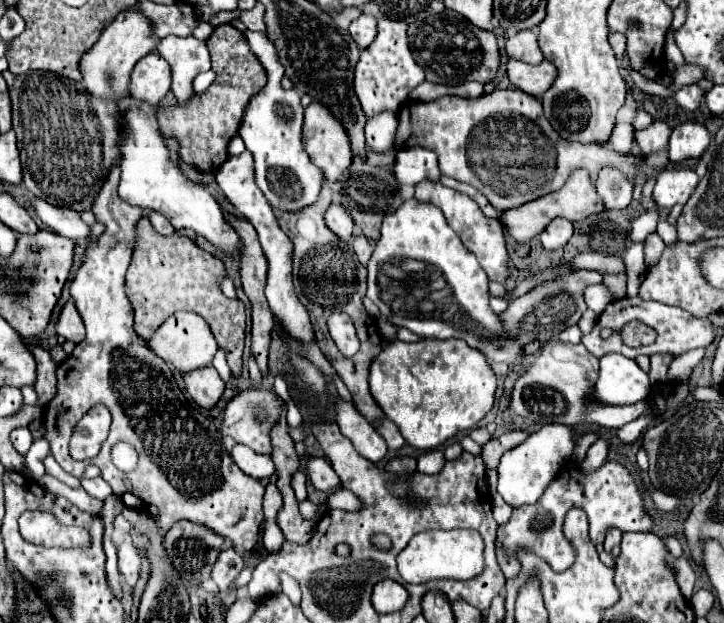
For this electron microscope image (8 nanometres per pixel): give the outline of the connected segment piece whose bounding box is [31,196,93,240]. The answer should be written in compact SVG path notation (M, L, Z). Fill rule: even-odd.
M31 196L31 206L37 212L37 218L43 222L45 228L49 228L65 238L71 238L71 240L79 240L79 238L91 240L93 238L91 228L81 220L79 212L69 210L69 208L51 206L45 200L33 198L33 196Z

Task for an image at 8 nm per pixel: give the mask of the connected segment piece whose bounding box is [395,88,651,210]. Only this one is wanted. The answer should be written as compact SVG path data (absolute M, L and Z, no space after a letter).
M513 88L495 90L479 98L443 96L433 102L405 102L397 116L397 148L409 144L433 150L439 156L441 174L477 188L497 210L517 208L559 190L577 168L589 170L593 182L607 164L625 172L631 182L639 166L645 168L647 176L651 174L645 160L619 154L599 144L581 144L561 138L545 118L539 98Z

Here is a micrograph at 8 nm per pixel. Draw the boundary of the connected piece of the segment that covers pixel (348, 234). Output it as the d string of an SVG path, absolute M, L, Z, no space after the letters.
M333 202L329 206L329 210L325 214L325 222L345 242L349 242L353 238L353 234L355 234L355 222L353 222L353 218L349 218L347 210L341 204L337 204L337 202Z

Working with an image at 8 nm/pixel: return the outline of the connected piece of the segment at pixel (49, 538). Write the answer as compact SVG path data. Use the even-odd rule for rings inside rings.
M23 512L19 518L19 532L31 544L51 547L88 547L91 536L79 526L61 526L49 512Z

